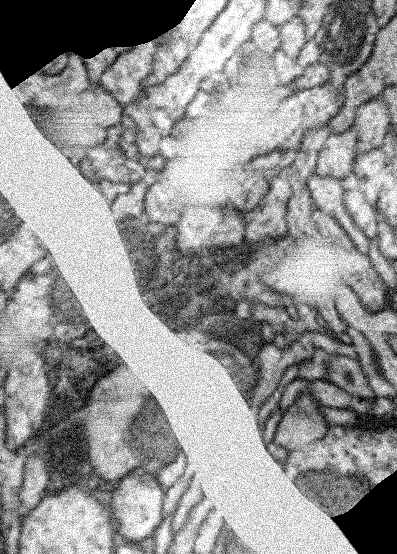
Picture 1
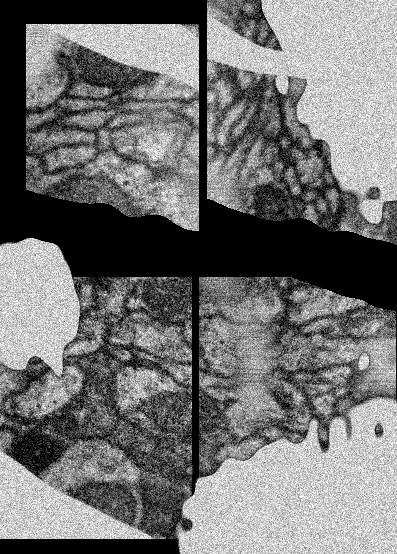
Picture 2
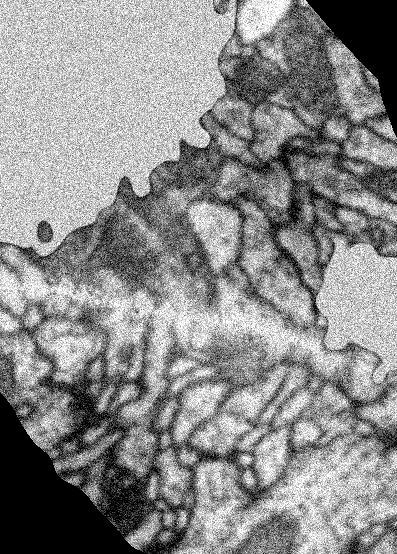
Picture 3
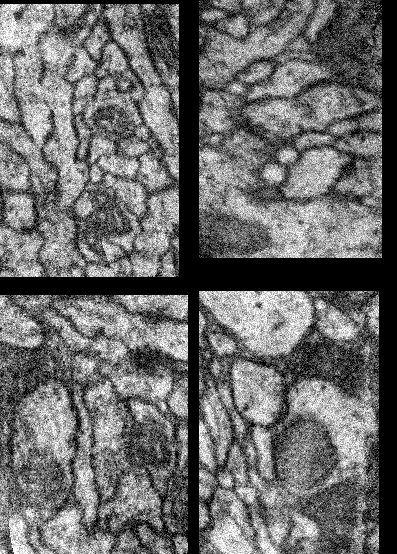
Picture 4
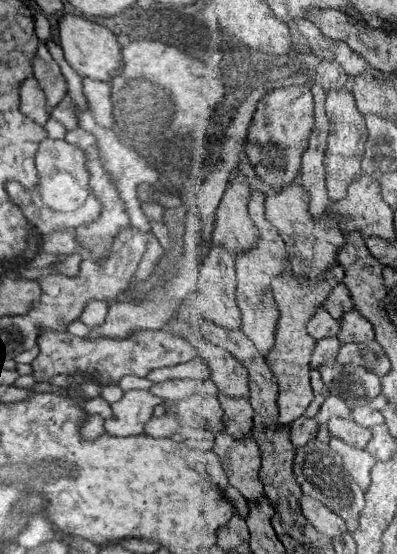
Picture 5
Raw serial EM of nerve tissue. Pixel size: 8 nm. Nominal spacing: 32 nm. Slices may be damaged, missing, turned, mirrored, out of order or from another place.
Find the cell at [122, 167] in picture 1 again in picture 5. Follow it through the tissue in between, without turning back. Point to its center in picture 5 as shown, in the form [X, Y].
[365, 211]

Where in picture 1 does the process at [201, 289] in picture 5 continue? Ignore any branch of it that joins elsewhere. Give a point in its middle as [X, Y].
[268, 218]

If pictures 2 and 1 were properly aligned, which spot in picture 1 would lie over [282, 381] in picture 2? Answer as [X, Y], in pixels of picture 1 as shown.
[173, 146]

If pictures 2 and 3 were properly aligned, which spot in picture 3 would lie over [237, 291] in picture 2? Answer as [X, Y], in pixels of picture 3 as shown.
[316, 102]

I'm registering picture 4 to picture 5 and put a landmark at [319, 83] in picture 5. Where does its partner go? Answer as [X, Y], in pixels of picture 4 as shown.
[75, 374]

